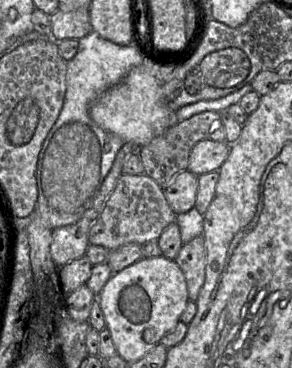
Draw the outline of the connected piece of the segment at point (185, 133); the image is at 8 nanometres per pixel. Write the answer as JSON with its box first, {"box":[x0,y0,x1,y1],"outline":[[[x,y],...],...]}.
{"box":[137,110,226,189],"outline":[[[208,110],[174,123],[163,134],[138,148],[137,152],[144,167],[144,174],[154,179],[162,189],[166,189],[178,173],[188,169],[192,148],[204,139],[226,141],[226,129],[219,112]]]}

